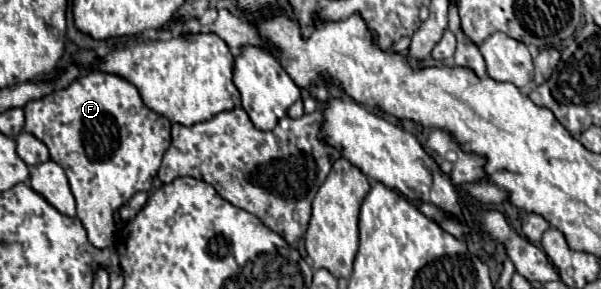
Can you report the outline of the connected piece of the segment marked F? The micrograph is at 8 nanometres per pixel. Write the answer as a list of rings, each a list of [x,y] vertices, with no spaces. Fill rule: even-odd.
[[[99,70],[83,74],[69,88],[29,102],[23,110],[25,130],[45,142],[51,160],[65,170],[71,184],[71,192],[77,200],[77,216],[89,232],[89,242],[95,248],[111,246],[115,242],[115,226],[111,226],[113,210],[121,208],[137,192],[151,188],[153,178],[157,176],[157,170],[161,166],[161,158],[171,144],[171,122],[153,110],[149,118],[149,108],[143,104],[139,90],[133,84]]]

